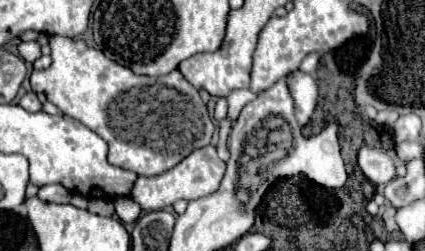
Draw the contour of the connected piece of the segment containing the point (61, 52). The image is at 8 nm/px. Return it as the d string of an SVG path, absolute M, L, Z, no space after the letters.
M53 36L51 42L51 66L41 72L31 74L31 86L35 92L43 92L49 102L53 102L65 116L79 120L89 130L97 132L109 144L109 162L123 170L137 172L139 176L157 176L175 164L179 164L193 150L209 144L215 124L203 104L197 88L193 88L179 70L165 76L137 76L129 68L111 62L101 50L87 46L83 40Z

